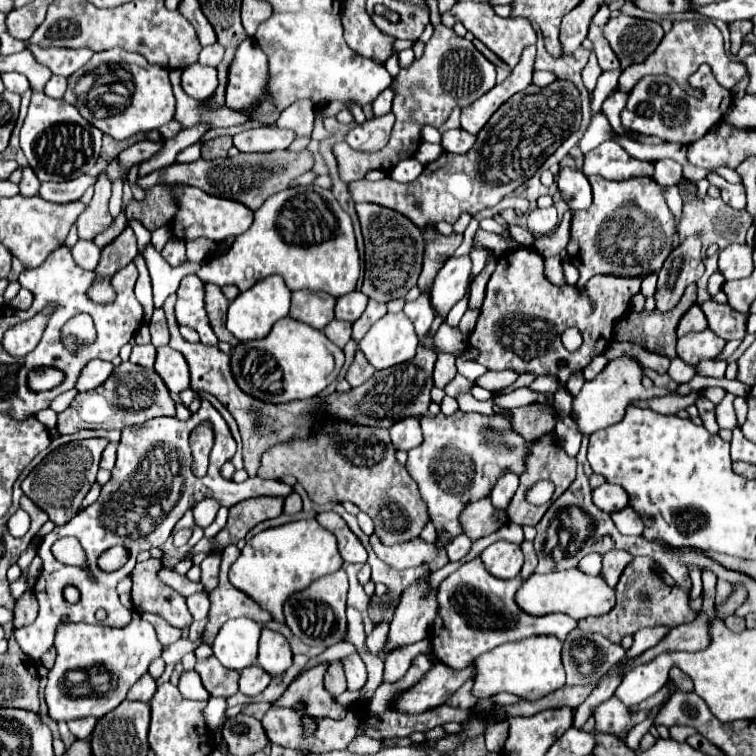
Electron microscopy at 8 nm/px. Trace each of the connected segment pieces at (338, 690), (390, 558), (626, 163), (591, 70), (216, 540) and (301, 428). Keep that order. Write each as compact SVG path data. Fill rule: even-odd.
M334 661L326 675L324 675L324 687L326 691L330 691L334 697L342 695L346 691L346 675L344 675L344 665L342 661Z
M370 537L370 545L374 547L376 555L394 569L406 569L416 567L420 563L426 563L430 571L436 571L448 563L448 557L444 551L438 551L434 543L424 543L420 537L408 543L386 547L378 541L378 537Z
M602 143L584 155L582 173L586 177L600 175L612 181L626 181L634 177L652 177L654 165L648 161L634 159L618 143Z
M586 38L583 41L582 46L584 47L584 43L586 43L586 41L588 41L587 50L590 51L590 58L589 58L588 64L582 71L582 80L583 80L585 87L588 89L589 93L592 93L596 86L597 79L603 71L598 65L592 42Z
M256 497L230 507L226 527L212 539L203 537L190 550L186 559L192 559L199 552L208 553L210 547L226 547L230 543L236 545L260 521L280 517L282 509L284 509L284 497Z
M170 295L164 303L164 313L170 327L170 347L180 351L184 359L190 365L190 379L194 391L206 391L212 393L236 419L244 443L244 465L250 477L256 475L260 467L262 453L266 453L270 447L280 443L290 443L298 439L310 439L314 435L314 429L324 423L350 423L350 425L364 425L364 427L382 427L390 429L396 421L404 417L420 417L428 413L430 405L430 389L432 389L432 369L436 363L436 353L422 343L418 345L418 351L414 359L402 365L394 365L394 369L376 371L364 385L358 389L350 389L346 393L332 393L326 397L312 397L304 401L290 401L290 403L264 403L260 399L250 397L244 393L230 369L230 355L222 353L218 347L208 345L194 345L184 341L178 331L178 321L174 317L174 305L176 295Z

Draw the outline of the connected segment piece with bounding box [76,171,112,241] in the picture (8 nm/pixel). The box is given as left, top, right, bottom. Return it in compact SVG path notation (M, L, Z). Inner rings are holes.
M100 173L100 179L94 185L94 197L86 211L78 217L76 227L78 227L78 237L80 239L94 239L98 233L106 231L112 223L112 217L108 213L108 199L110 199L110 181L106 179L106 173Z

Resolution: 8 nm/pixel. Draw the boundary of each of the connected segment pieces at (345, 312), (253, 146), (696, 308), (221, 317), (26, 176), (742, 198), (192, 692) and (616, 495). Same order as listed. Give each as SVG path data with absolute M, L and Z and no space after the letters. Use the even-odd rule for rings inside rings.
M354 291L346 297L336 299L336 319L354 323L364 313L366 307L368 307L368 297L362 291Z
M258 127L234 135L234 147L242 153L268 153L286 149L294 141L294 133L278 127Z
M696 303L696 305L692 305L692 307L688 309L688 313L682 317L682 321L678 323L676 333L678 333L678 337L682 337L682 335L686 335L686 333L704 331L704 329L708 329L708 321L706 321L706 315L702 313L700 305Z
M206 285L206 309L210 313L210 325L216 333L216 337L220 341L230 343L230 347L234 349L240 341L226 329L226 311L228 311L230 301L226 299L226 295L222 293L220 287L216 285Z
M22 167L22 181L20 181L20 193L30 197L30 195L38 195L40 189L40 181L34 175L34 171L30 167Z
M710 172L706 175L706 179L710 181L710 185L714 185L714 187L718 187L720 191L722 191L722 199L724 201L728 201L732 207L746 207L746 189L744 187L738 187L738 185L730 185L724 177L720 177L720 175L715 172Z
M192 669L192 671L184 671L180 675L180 681L178 681L178 689L180 693L186 697L186 699L194 699L194 701L202 701L202 699L208 699L208 691L204 689L198 673Z
M604 483L598 489L594 489L592 497L594 497L594 503L606 513L622 511L622 507L628 505L626 491L620 485L612 485L612 483Z

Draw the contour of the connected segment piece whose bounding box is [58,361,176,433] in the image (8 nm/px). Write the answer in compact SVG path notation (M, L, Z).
M126 361L118 367L116 373L118 381L114 375L110 375L98 389L76 395L72 405L58 415L60 433L76 433L80 429L124 429L154 417L176 415L174 401L154 369L142 369Z

